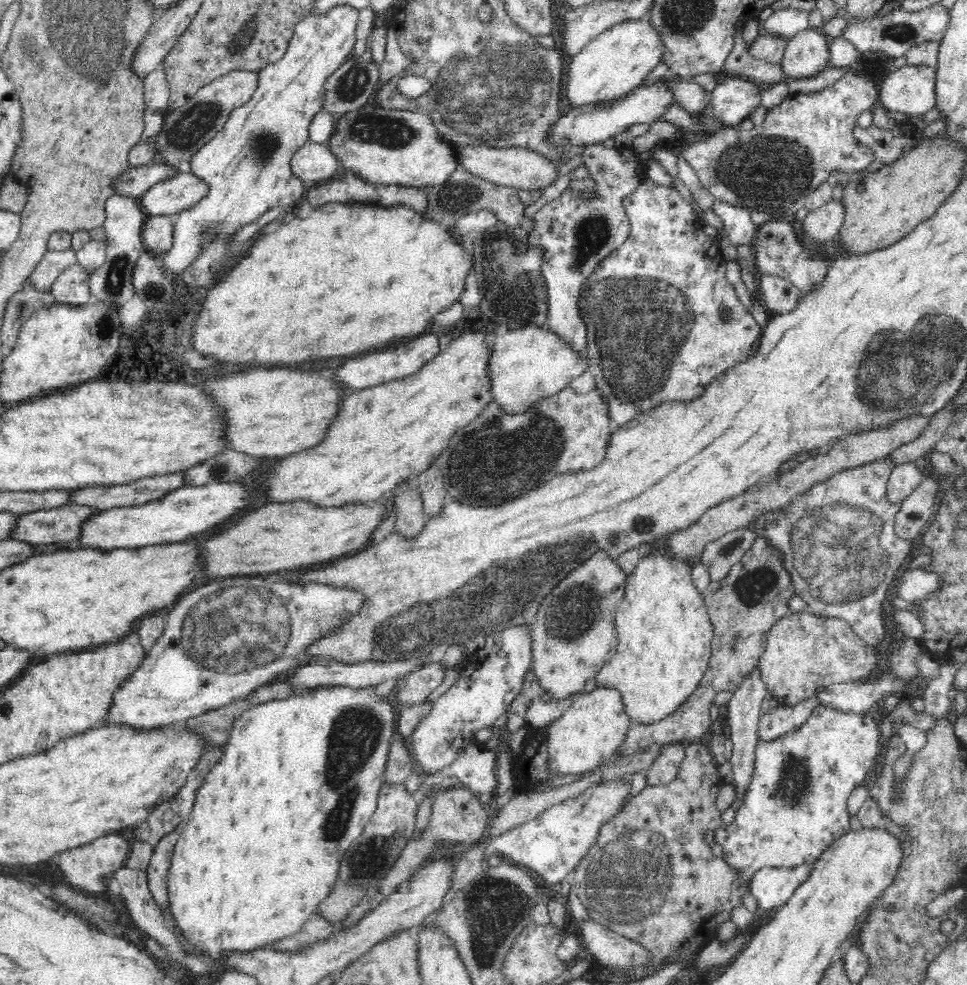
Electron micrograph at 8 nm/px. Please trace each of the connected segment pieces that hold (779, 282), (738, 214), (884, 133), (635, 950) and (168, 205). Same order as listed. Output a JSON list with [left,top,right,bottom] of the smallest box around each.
[[759,272,802,313],[710,198,758,245],[853,125,904,174],[574,917,647,967],[136,171,206,217]]

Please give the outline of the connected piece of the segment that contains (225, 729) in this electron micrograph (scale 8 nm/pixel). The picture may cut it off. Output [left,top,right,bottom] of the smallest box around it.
[186,699,251,746]

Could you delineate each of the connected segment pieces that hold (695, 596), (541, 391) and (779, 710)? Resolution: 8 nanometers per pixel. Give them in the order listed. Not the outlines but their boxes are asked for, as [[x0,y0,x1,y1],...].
[[595,551,713,726],[491,324,589,412],[758,697,821,742]]

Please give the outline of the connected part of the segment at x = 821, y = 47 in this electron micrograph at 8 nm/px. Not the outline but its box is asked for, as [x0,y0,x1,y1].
[779,29,831,80]

